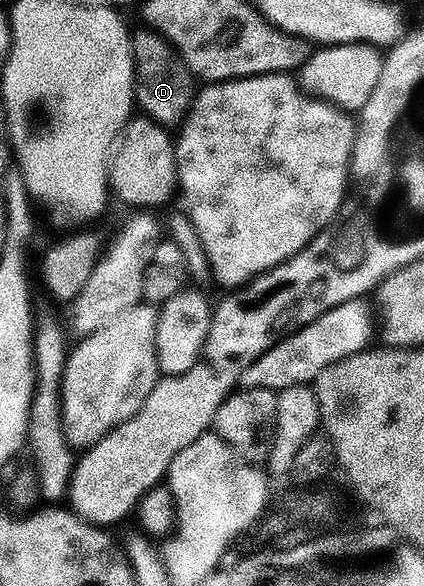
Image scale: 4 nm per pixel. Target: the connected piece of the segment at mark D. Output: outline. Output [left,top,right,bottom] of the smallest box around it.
[131,28,194,128]

